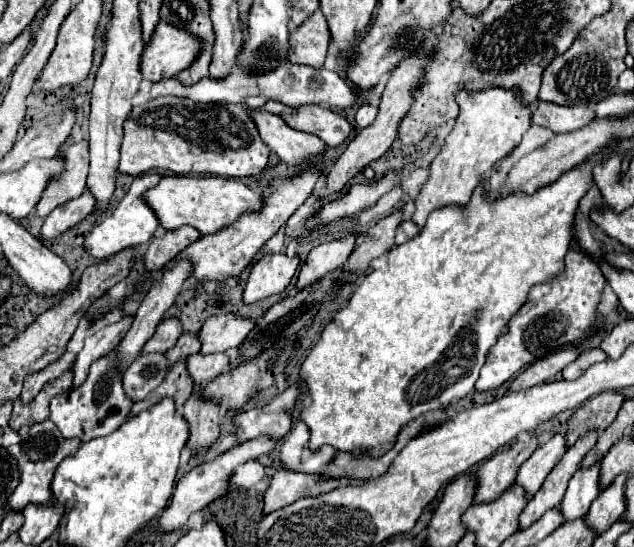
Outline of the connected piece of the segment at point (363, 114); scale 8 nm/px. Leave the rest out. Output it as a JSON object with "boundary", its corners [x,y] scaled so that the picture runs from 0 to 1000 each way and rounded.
{"boundary":[[[573,190],[560,208],[560,223],[566,234],[576,234],[591,219],[591,212],[595,212],[595,197],[585,190]]]}

